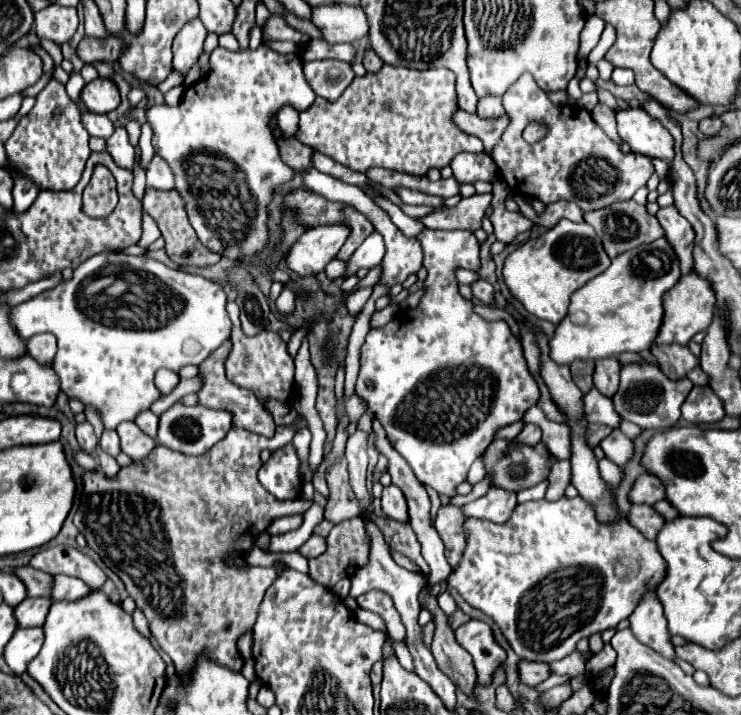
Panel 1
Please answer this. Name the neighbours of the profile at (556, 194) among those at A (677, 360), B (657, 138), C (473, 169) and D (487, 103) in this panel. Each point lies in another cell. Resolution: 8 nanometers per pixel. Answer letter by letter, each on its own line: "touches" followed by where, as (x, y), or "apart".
A: apart
B: touches (642, 154)
C: touches (496, 165)
D: touches (502, 104)

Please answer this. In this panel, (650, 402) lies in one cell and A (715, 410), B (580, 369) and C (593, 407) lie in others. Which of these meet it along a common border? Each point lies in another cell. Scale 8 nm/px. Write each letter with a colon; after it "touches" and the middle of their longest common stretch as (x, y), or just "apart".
A: touches (684, 400)
B: apart
C: touches (616, 410)

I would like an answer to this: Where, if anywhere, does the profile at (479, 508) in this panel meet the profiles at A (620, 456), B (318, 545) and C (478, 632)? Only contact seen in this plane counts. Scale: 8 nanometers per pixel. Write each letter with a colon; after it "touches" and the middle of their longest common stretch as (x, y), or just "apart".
A: apart
B: apart
C: apart

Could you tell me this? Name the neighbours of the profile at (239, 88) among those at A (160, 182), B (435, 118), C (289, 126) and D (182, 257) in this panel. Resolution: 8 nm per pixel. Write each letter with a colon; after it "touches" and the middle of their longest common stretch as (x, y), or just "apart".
A: touches (169, 167)
B: touches (309, 105)
C: touches (279, 111)
D: touches (193, 227)

